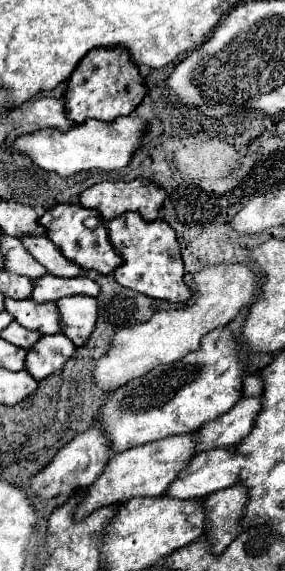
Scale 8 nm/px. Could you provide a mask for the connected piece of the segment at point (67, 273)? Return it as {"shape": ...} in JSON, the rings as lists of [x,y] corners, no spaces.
{"shape":[[[24,236],[22,244],[48,270],[48,274],[62,278],[84,274],[84,270],[80,266],[74,266],[68,258],[64,258],[64,254],[46,236]]]}

